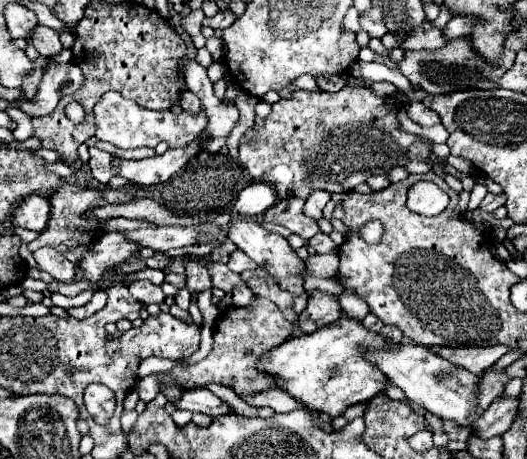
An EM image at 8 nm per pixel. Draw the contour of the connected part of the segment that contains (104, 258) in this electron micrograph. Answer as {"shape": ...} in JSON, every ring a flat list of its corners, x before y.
{"shape":[[123,231,105,233,103,239,95,245,95,251,91,251,91,255,87,255,87,259,83,259,79,269,83,269,85,279,99,281,105,269,111,269,111,267,131,259,141,249,143,249,143,245,129,241,123,235]]}

